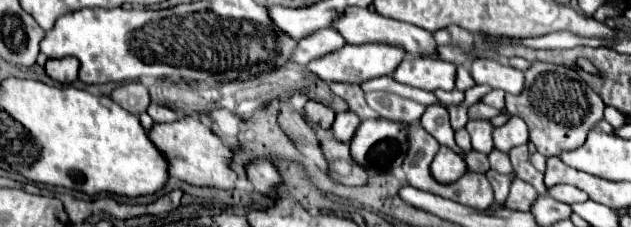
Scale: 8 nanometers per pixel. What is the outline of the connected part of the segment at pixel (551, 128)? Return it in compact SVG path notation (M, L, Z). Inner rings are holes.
M532 63L526 69L524 91L520 95L506 95L506 111L522 117L530 129L530 141L544 157L558 155L566 149L576 149L584 143L588 131L602 119L604 101L584 83L584 79L564 65Z

